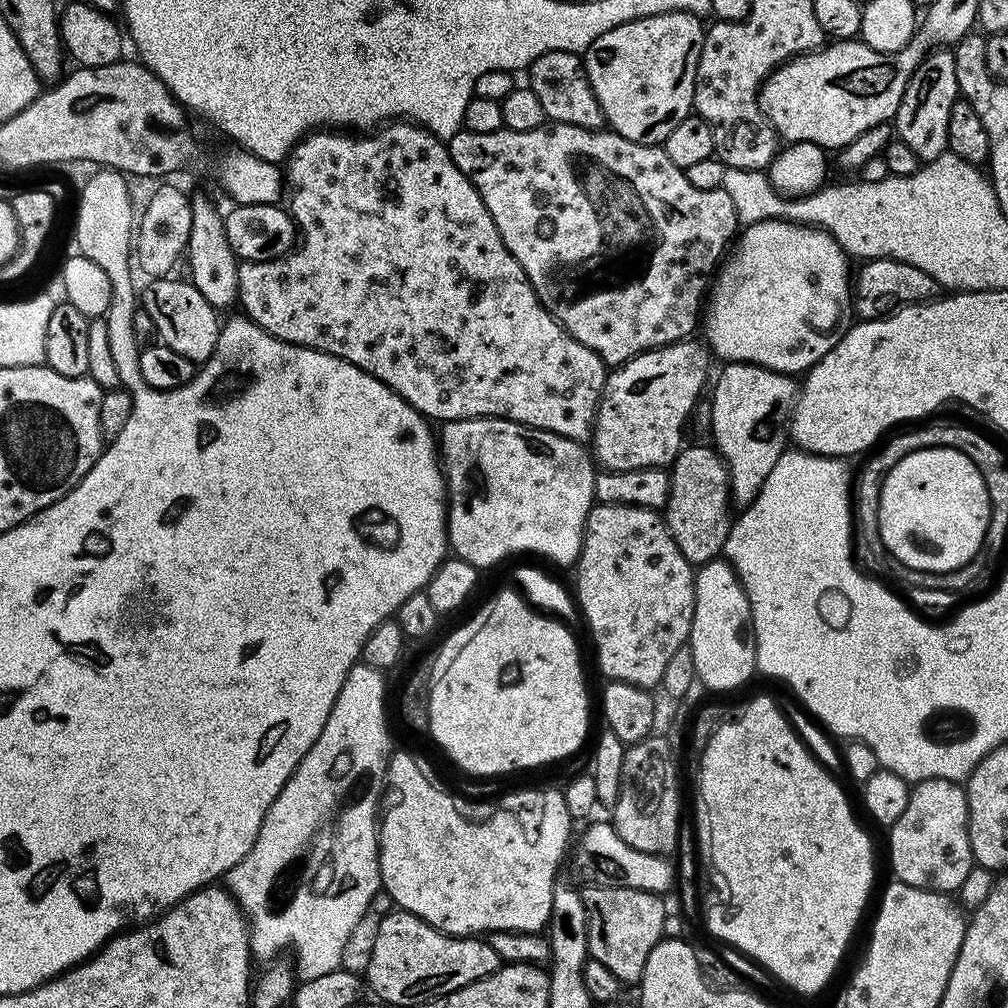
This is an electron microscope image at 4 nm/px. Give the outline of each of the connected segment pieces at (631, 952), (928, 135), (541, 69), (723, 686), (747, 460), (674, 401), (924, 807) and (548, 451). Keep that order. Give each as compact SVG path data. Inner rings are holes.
M588 886L583 889L582 895L588 915L589 957L602 962L602 966L606 966L606 970L610 970L610 974L614 974L614 978L618 978L621 985L639 985L642 970L646 970L646 958L650 954L650 950L654 950L656 943L663 937L663 920L666 915L666 908L660 901L663 899L655 892L644 892L640 888Z
M937 46L925 56L919 68L908 80L904 100L894 117L894 132L920 162L938 158L948 147L950 110L961 99L958 74L954 74L954 51L948 46Z
M547 52L526 69L527 87L538 94L545 117L554 124L582 126L593 130L605 127L604 111L590 86L590 78L584 69L584 61L574 52Z
M723 558L699 565L695 574L694 622L687 647L694 654L696 679L716 692L740 688L757 671L756 642L752 638L752 615L746 590L731 564Z
M725 363L712 388L712 440L732 478L732 503L743 510L758 498L774 462L790 440L790 417L798 395L791 375L757 364Z
M689 338L679 340L677 344L668 344L664 348L655 348L609 371L604 392L600 395L600 408L596 411L596 423L590 441L591 455L601 469L610 472L643 468L667 469L676 460L676 455L685 443L684 427L700 400L704 383L705 388L709 383L709 349L703 343L695 344L694 341L695 339Z
M922 780L909 791L906 810L902 818L890 826L888 856L892 859L892 872L901 884L925 888L928 892L959 893L966 874L974 866L968 833L968 794L954 780Z
M479 416L477 420L449 420L438 432L438 459L444 470L444 482L448 490L448 542L451 551L459 559L470 562L477 570L492 568L503 562L507 556L520 556L529 552L529 557L539 558L552 564L575 565L580 558L580 551L584 545L584 527L588 521L588 512L594 506L594 478L597 469L594 460L586 451L583 443L567 440L553 432L544 432L541 428L528 428L513 420L495 420L493 416Z

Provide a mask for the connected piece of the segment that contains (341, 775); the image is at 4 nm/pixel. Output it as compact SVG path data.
M366 663L352 665L330 710L330 718L326 718L326 726L322 726L322 734L318 734L318 742L310 746L286 786L282 786L278 798L274 798L274 806L266 810L250 854L246 854L236 868L230 869L226 877L228 891L240 903L248 920L248 941L253 957L268 962L289 948L296 955L294 972L300 980L322 978L322 974L341 967L340 959L352 931L370 912L377 899L376 891L379 893L382 888L376 799L379 796L381 799L388 758L394 748L388 737L388 720L384 717L384 676L381 669Z

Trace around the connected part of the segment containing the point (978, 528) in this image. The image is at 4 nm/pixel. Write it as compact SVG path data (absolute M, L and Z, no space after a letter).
M923 448L914 454L906 454L906 458L898 461L894 466L894 470L890 470L886 474L884 485L880 491L880 503L874 512L874 519L876 525L880 527L880 543L883 551L885 553L888 551L897 560L895 562L897 565L922 570L923 572L958 572L967 569L971 565L968 563L976 555L981 555L988 539L988 523L990 522L992 509L992 503L986 490L986 482L982 482L982 474L978 470L978 466L974 466L974 462L970 458L966 458L966 454L962 454L953 448Z

